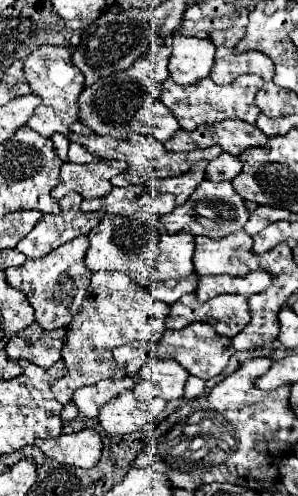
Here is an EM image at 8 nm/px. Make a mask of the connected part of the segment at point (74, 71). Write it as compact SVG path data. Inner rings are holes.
M40 46L24 60L24 74L32 92L42 98L42 102L30 116L28 126L46 138L58 132L70 136L70 126L78 120L80 112L78 96L84 90L84 74L72 64L70 50L66 46Z

